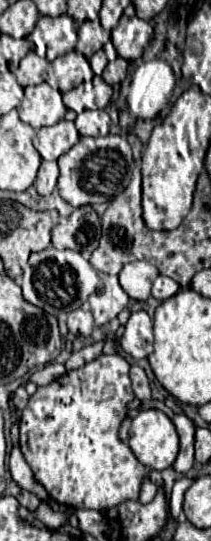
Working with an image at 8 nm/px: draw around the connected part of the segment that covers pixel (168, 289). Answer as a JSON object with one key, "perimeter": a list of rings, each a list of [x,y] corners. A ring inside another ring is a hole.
{"perimeter":[[[158,275],[156,281],[154,281],[154,285],[152,285],[152,297],[158,299],[158,301],[166,301],[172,295],[176,295],[178,289],[180,289],[180,285],[174,279],[164,277],[164,275]]]}

